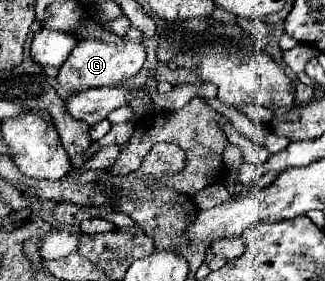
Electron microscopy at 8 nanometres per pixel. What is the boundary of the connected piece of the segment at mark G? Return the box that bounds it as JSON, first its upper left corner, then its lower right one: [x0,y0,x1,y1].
[57,38,145,92]

